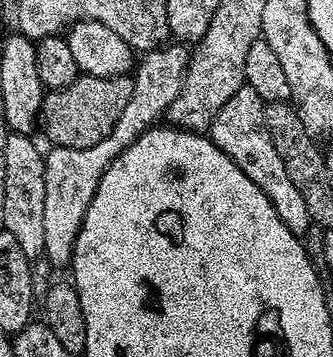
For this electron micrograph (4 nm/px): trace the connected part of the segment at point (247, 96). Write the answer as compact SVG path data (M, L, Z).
M243 86L221 105L221 113L213 117L209 137L229 158L269 197L273 209L277 209L277 217L285 221L289 233L303 237L307 230L311 228L312 221L309 217L309 209L305 209L305 201L298 191L297 185L289 181L289 173L285 170L285 164L281 161L281 156L277 154L277 149L273 149L273 137L269 137L269 129L265 129L265 117L263 116L264 101L252 87Z

